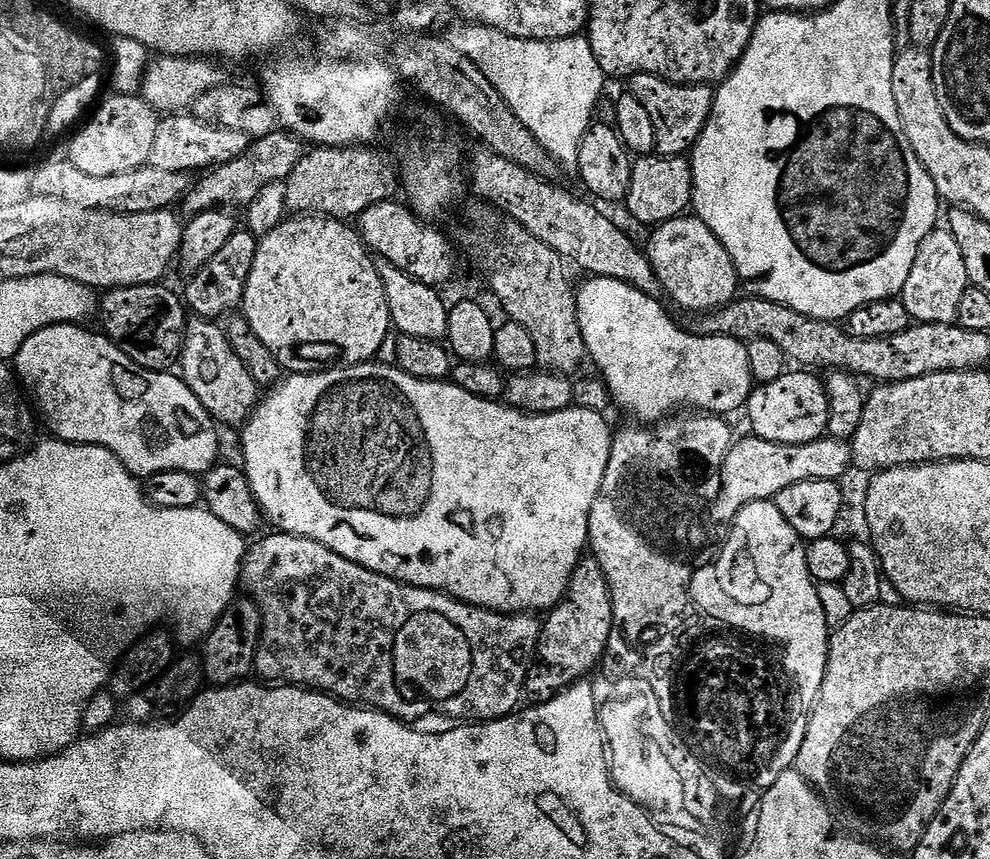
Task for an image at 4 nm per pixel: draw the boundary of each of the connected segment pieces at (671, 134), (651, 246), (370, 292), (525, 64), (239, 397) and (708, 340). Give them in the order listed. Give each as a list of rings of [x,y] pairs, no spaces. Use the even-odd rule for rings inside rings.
[[[638,72],[630,80],[630,92],[650,116],[656,135],[655,151],[661,156],[691,153],[712,113],[713,89],[707,84],[674,84],[661,76]]]
[[[685,214],[667,220],[655,229],[646,247],[646,259],[652,263],[667,299],[688,312],[708,314],[737,299],[736,267],[719,238],[695,215]]]
[[[296,214],[288,219],[292,220],[278,225],[277,228],[270,229],[265,236],[261,235],[256,245],[254,266],[250,270],[250,278],[246,284],[246,294],[242,305],[242,316],[248,321],[249,326],[252,328],[252,333],[261,340],[265,347],[273,352],[281,369],[287,370],[292,374],[319,372],[322,366],[332,366],[340,361],[343,361],[345,365],[367,364],[375,361],[380,356],[380,347],[386,342],[393,325],[383,280],[379,276],[379,271],[375,268],[373,253],[368,245],[364,243],[363,235],[353,225],[353,229],[348,225],[351,223],[323,214]]]
[[[473,23],[454,37],[455,43],[463,56],[468,56],[482,70],[482,74],[498,90],[498,94],[511,106],[522,126],[534,134],[534,138],[542,145],[557,165],[569,170],[578,166],[578,150],[588,127],[594,123],[592,116],[596,112],[596,103],[604,92],[606,77],[602,66],[598,66],[598,58],[594,58],[591,42],[583,35],[571,36],[569,40],[554,42],[526,41],[512,37],[502,30],[490,28],[484,24]]]
[[[198,322],[192,329],[184,332],[184,347],[180,354],[179,367],[184,368],[182,379],[202,402],[202,406],[212,419],[224,424],[243,425],[252,415],[257,403],[258,385],[251,376],[243,360],[236,356],[228,341],[225,329],[216,322]]]
[[[597,276],[589,281],[584,289],[579,289],[576,298],[585,355],[600,367],[613,402],[627,409],[631,421],[640,426],[656,426],[669,419],[675,413],[673,411],[683,405],[705,415],[730,416],[745,409],[754,387],[752,363],[745,341],[735,340],[733,336],[691,336],[672,321],[671,314],[663,308],[665,305],[661,301],[647,296],[634,285],[609,276]]]

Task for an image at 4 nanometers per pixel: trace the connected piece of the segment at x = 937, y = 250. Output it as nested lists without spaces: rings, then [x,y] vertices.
[[[951,227],[933,228],[918,250],[918,258],[914,258],[910,278],[906,278],[902,293],[906,310],[913,321],[921,324],[953,323],[958,314],[958,302],[962,302],[969,286],[968,260],[962,254],[962,246],[958,246],[958,238],[954,238]]]

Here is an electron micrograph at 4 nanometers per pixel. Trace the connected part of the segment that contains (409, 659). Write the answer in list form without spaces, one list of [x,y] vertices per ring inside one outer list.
[[[432,608],[428,612],[416,612],[416,618],[408,614],[400,636],[396,636],[396,628],[394,628],[388,650],[392,654],[398,654],[400,682],[410,682],[412,678],[420,686],[424,686],[428,690],[428,708],[435,714],[440,706],[440,698],[446,698],[456,690],[460,690],[466,678],[472,676],[474,654],[481,636],[482,634],[474,634],[474,638],[464,636],[450,620],[442,618],[442,612]]]

